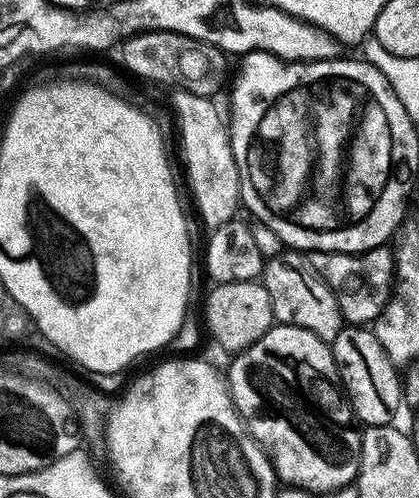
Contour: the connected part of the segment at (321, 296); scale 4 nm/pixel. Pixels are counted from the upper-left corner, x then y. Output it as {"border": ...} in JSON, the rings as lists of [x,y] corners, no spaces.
{"border":[[[285,251],[264,262],[262,283],[266,287],[266,295],[270,295],[273,318],[282,325],[306,328],[318,339],[331,343],[346,325],[338,307],[338,299],[332,288],[317,273],[307,268],[301,258],[299,261],[296,257],[299,256],[295,252]]]}

